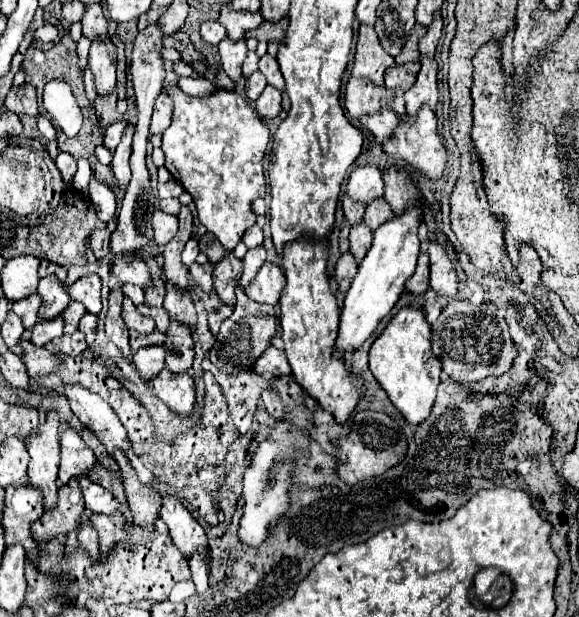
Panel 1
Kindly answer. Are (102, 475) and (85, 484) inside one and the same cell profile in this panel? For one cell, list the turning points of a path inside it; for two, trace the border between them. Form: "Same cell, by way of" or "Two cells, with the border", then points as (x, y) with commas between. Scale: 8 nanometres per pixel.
Two cells, with the border (86, 475), (92, 482), (97, 482), (104, 488), (110, 489), (110, 492), (116, 497), (116, 500), (120, 501), (124, 509)

